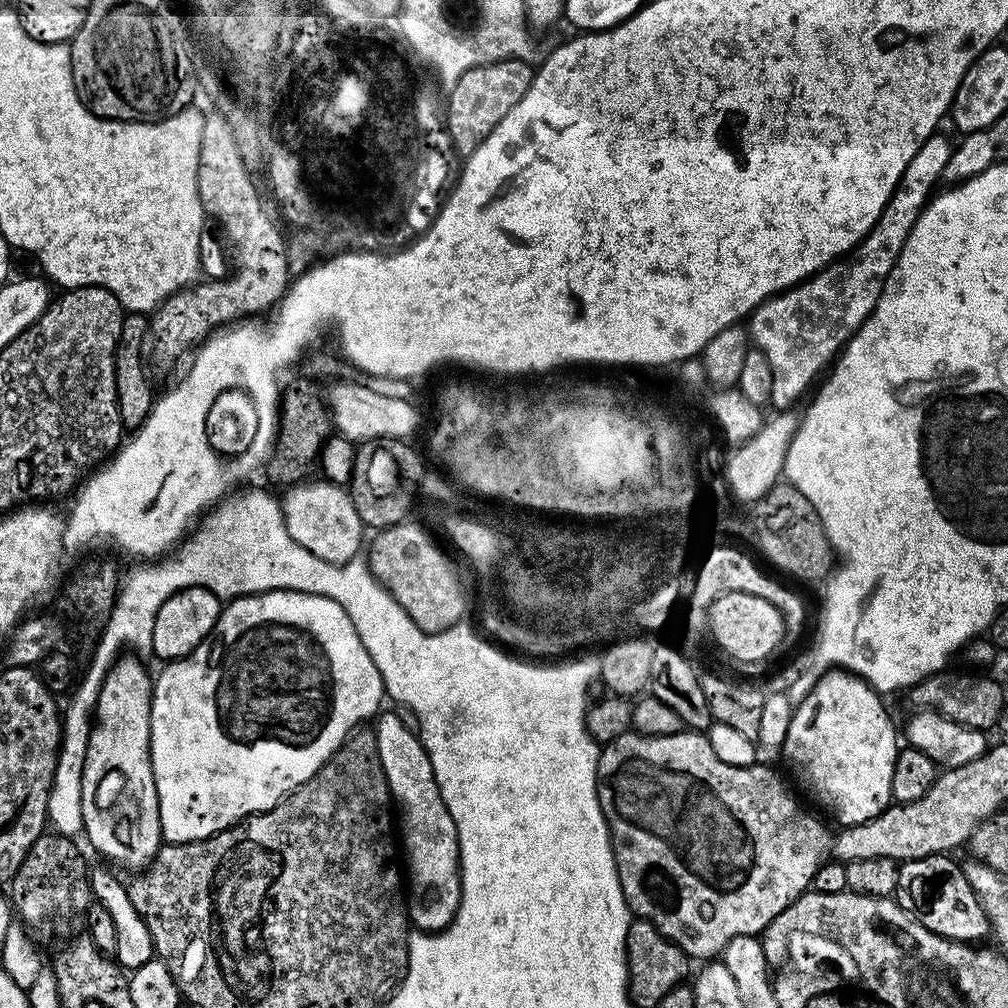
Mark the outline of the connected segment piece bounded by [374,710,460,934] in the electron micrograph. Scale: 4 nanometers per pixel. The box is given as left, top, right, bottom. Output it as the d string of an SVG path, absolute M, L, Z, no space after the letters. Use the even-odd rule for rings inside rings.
M387 710L379 713L375 724L382 770L398 813L398 840L406 865L408 918L413 929L429 934L442 932L452 923L460 905L460 847L454 818L450 818L450 810L442 802L430 758L419 735L404 725L402 717Z

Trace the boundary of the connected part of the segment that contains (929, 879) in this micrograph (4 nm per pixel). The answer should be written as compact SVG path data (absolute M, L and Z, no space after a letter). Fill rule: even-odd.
M931 859L910 860L900 868L896 883L899 899L903 907L914 917L917 925L925 933L944 937L950 941L974 942L990 932L989 918L980 909L976 894L968 884L959 867L952 868L948 876L936 872Z

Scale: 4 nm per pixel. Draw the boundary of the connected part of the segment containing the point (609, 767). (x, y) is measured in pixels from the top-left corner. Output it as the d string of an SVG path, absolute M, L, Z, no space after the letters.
M635 730L624 732L610 743L603 745L596 767L596 789L600 795L600 805L608 823L608 833L612 836L612 852L616 855L616 869L622 886L624 901L637 917L649 920L670 943L676 944L693 961L708 962L723 953L728 942L735 936L749 931L752 923L763 912L777 908L784 912L790 905L809 891L816 867L824 860L824 855L834 848L834 832L820 820L815 820L798 801L792 792L780 781L780 776L763 762L749 768L736 768L733 764L722 762L710 746L707 735L694 730L681 730L673 736L646 736Z

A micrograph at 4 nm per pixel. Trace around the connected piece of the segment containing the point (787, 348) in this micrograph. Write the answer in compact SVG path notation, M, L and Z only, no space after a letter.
M934 134L924 143L924 146L918 150L918 154L914 154L910 166L906 166L904 176L900 179L898 189L900 224L892 224L889 228L881 227L875 235L865 240L862 247L847 261L849 264L841 272L836 272L833 276L825 275L823 278L813 278L791 294L785 295L783 297L784 304L776 304L780 302L761 304L752 313L750 317L752 340L760 347L761 353L759 352L759 355L767 361L773 372L772 401L775 407L790 407L827 368L829 371L833 367L834 361L844 351L844 347L848 345L848 341L867 324L869 316L878 306L882 290L891 277L892 271L896 268L896 263L900 261L902 246L906 246L906 238L910 234L910 230L914 230L918 218L937 191L936 183L945 179L944 167L951 160L954 144L940 135Z

